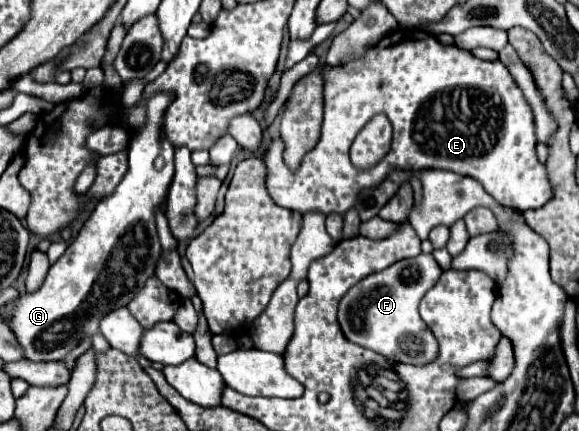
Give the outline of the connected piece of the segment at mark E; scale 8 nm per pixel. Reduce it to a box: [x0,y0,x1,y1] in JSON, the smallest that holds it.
[265,28,551,214]

